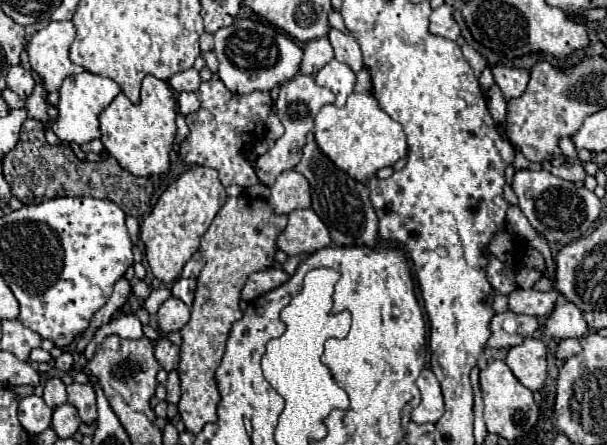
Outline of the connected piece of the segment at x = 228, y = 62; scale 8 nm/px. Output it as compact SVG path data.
M248 17L236 19L230 27L214 33L214 53L220 61L218 77L232 93L272 91L274 87L296 77L302 61L302 49L290 37L264 19Z

